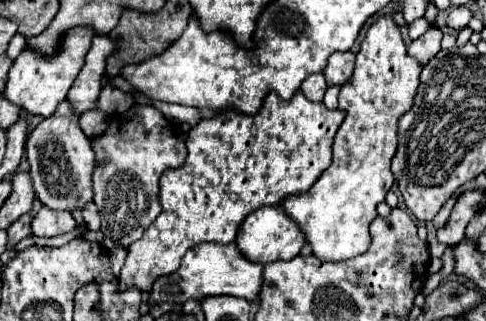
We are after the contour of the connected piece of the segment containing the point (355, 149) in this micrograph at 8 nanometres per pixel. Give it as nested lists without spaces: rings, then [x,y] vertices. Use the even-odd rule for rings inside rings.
[[[381,16],[361,44],[353,80],[341,86],[339,110],[347,116],[335,136],[331,166],[307,192],[289,196],[281,204],[305,232],[315,256],[333,262],[349,260],[369,248],[369,224],[377,218],[377,204],[393,186],[391,158],[397,152],[397,122],[413,106],[419,74],[421,66],[407,56],[393,16]]]

